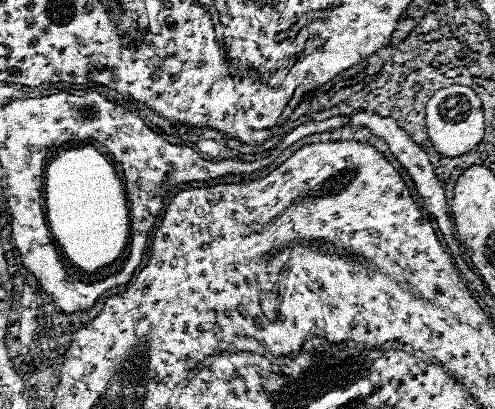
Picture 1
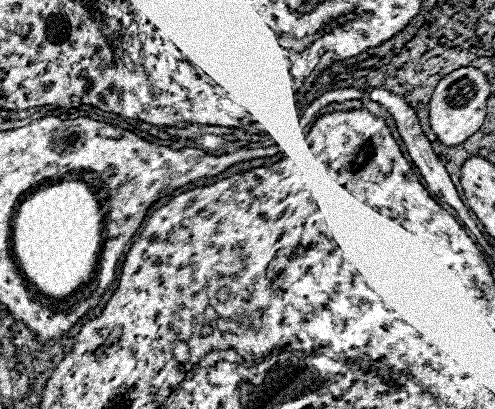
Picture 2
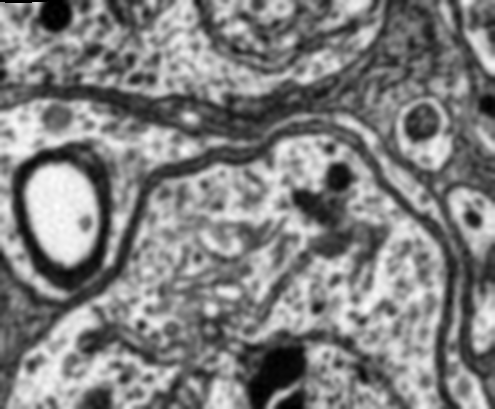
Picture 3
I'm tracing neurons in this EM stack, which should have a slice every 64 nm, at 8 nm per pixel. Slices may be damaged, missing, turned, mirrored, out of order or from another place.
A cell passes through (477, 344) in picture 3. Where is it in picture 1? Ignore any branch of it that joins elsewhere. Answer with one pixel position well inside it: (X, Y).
(489, 224)

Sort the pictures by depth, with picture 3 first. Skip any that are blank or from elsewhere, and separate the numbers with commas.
3, 2, 1

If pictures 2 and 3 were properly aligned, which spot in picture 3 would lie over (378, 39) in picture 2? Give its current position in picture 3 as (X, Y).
(341, 68)

